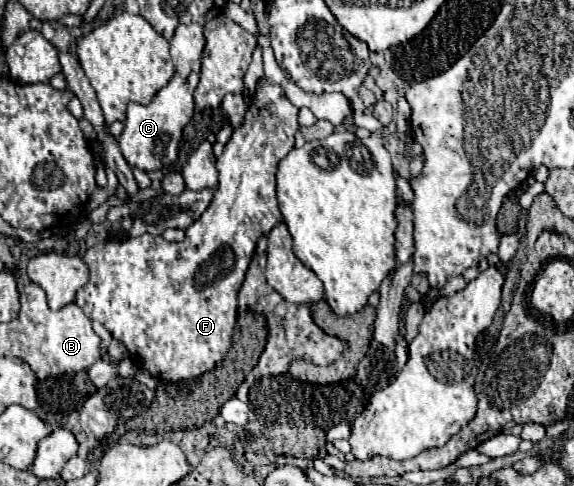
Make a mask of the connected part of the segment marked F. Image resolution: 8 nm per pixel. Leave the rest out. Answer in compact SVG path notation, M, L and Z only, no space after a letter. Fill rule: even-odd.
M263 80L261 86L257 86L253 106L249 106L243 124L235 128L217 160L219 186L211 204L201 218L185 230L181 242L167 242L161 236L143 234L121 242L101 242L87 250L85 264L89 266L89 282L77 292L75 304L87 318L99 320L111 336L127 348L129 358L139 370L155 378L159 376L159 380L181 382L199 378L225 358L237 322L237 292L243 284L257 240L283 222L275 196L275 172L279 160L293 148L293 138L299 130L297 112L299 108L285 98L281 86Z

